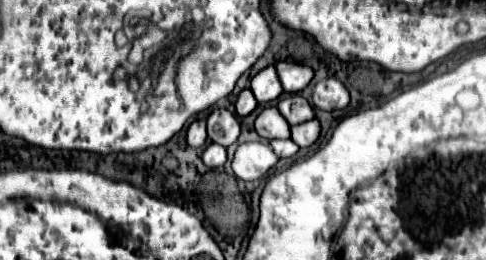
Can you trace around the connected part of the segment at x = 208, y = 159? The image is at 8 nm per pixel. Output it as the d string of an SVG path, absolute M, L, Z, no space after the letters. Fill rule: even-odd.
M217 143L207 145L201 157L203 157L203 163L205 163L207 167L221 167L221 165L227 161L225 147L221 147L221 145L217 145Z

